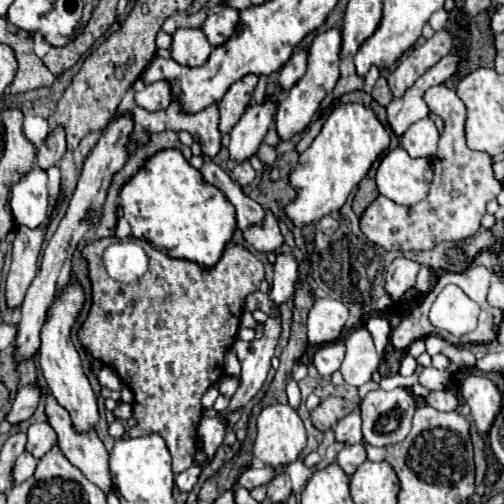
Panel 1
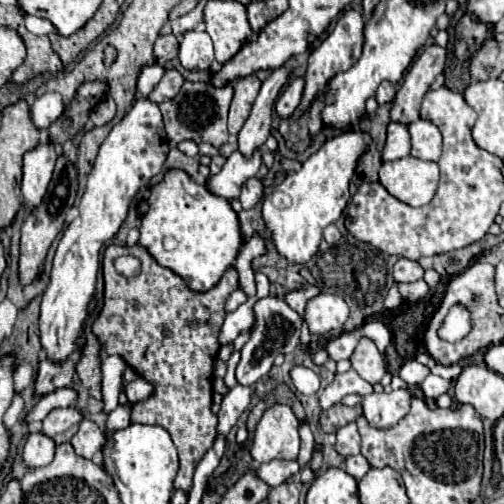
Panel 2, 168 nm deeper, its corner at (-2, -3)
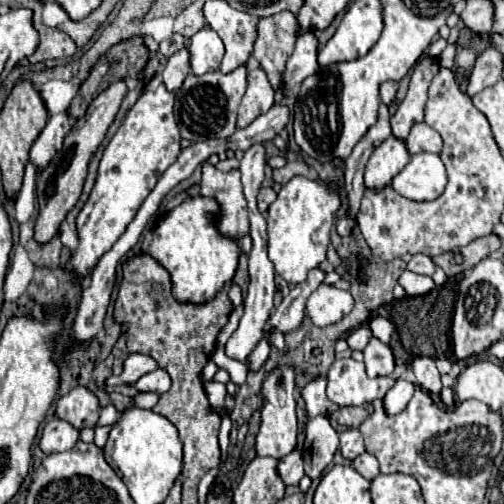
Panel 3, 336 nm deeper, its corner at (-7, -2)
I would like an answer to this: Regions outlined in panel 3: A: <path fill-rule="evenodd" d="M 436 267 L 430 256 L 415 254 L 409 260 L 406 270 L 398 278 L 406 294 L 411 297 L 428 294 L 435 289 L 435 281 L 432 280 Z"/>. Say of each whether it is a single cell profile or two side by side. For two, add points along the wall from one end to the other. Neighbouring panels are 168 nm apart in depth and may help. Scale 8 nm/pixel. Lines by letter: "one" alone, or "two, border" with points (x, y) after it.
A: two, border (406, 270), (408, 269), (431, 277)

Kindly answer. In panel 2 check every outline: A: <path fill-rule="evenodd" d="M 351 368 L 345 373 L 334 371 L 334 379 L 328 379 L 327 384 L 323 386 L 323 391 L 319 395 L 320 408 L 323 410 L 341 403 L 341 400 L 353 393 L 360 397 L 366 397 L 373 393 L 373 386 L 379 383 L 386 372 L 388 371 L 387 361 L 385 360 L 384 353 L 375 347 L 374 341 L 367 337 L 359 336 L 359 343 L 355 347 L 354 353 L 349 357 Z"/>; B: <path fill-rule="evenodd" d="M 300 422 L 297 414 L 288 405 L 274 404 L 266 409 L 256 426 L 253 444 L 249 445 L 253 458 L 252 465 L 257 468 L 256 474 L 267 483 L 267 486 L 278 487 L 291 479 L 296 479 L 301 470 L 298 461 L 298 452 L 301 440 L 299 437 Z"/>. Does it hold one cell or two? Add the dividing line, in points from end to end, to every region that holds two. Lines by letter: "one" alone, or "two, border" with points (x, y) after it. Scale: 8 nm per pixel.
A: two, border (351, 368), (361, 376), (371, 385)
B: two, border (295, 460), (293, 458), (274, 458), (267, 462), (261, 462), (256, 467)

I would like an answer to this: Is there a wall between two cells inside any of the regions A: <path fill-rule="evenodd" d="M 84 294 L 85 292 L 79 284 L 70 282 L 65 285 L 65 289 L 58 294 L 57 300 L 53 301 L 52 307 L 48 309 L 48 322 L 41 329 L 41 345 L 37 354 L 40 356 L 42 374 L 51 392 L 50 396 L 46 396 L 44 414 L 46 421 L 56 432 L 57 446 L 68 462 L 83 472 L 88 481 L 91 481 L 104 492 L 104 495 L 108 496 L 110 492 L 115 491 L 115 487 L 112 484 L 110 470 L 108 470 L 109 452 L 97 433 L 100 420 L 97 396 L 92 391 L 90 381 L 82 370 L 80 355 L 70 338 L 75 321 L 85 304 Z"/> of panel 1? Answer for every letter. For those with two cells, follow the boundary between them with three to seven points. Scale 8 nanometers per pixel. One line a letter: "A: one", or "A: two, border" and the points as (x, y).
A: two, border (51, 394), (69, 415), (75, 431), (96, 431)

